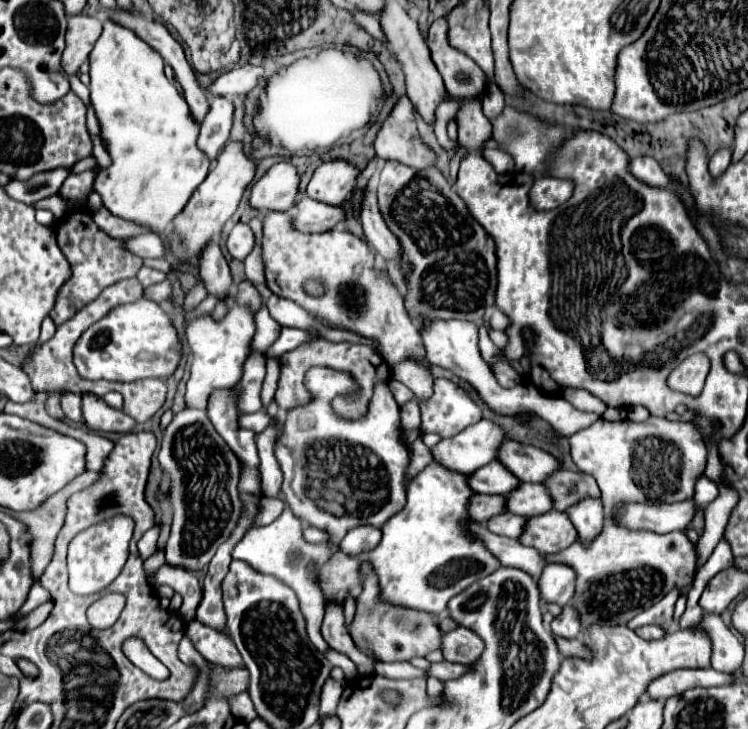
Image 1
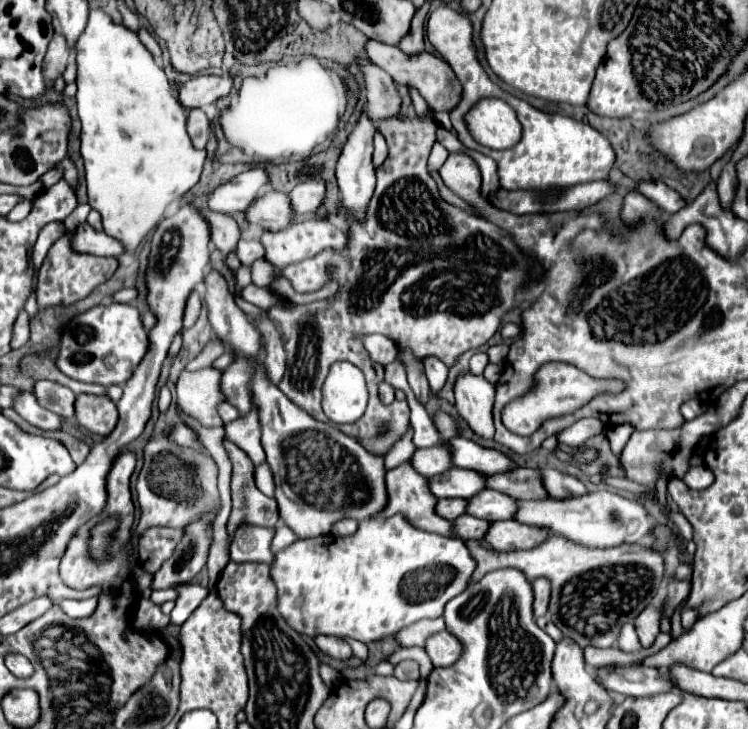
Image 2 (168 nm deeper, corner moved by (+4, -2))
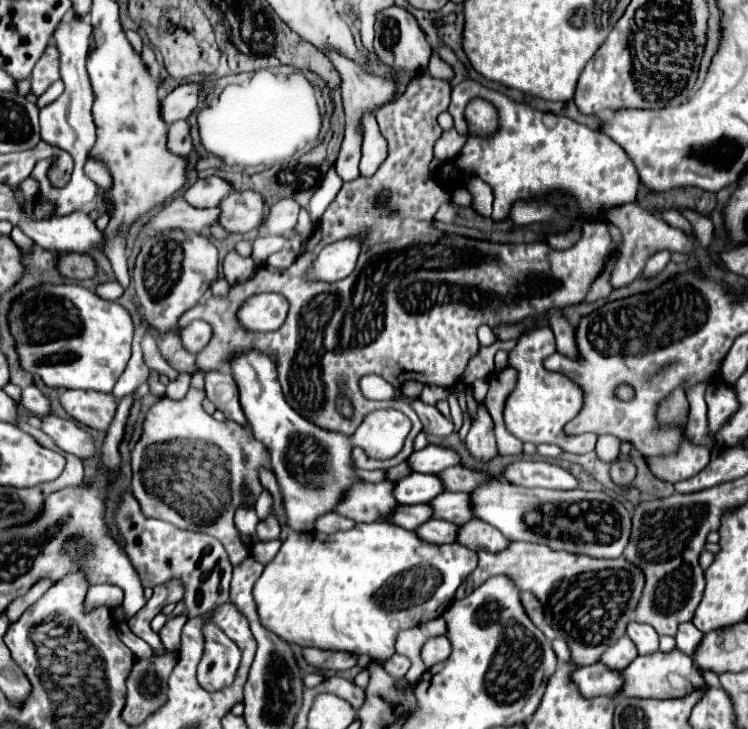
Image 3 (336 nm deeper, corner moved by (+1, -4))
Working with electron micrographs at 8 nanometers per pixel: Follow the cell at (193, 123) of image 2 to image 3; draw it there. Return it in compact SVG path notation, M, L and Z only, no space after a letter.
M175 121L169 127L169 149L173 153L189 155L193 151L193 141L191 141L191 125L187 121Z

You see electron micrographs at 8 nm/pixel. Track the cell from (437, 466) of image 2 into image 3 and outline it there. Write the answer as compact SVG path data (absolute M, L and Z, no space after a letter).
M403 461L403 463L399 463L399 465L395 465L395 467L391 467L391 469L387 471L387 479L395 479L395 481L399 481L399 479L407 477L409 473L411 473L409 463L407 463L407 461Z

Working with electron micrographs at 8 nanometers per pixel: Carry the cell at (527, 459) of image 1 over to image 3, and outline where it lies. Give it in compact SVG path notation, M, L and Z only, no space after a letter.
M429 445L421 451L413 451L407 461L413 471L431 473L431 475L437 475L449 467L461 465L459 453L451 447L441 447L441 445Z

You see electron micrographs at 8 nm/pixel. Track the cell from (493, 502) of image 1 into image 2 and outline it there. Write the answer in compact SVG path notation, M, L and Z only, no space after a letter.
M440 499L436 503L436 511L444 519L452 521L452 519L464 515L464 511L466 511L466 499Z

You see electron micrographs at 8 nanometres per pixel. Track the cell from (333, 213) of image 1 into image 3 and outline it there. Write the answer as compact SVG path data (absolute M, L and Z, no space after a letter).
M255 191L231 193L221 203L221 227L229 233L249 233L259 229L267 217L267 203Z

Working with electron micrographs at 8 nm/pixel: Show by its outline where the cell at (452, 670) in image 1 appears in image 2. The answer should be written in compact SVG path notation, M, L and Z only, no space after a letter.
M400 661L394 667L394 677L398 677L398 679L418 679L418 663L416 661Z

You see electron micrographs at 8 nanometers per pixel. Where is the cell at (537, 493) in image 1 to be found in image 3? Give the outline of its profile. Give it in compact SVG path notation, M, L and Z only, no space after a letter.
M445 491L437 501L431 501L433 509L437 509L437 517L445 521L453 521L457 525L465 525L467 521L475 519L473 515L473 501L469 493L451 493Z

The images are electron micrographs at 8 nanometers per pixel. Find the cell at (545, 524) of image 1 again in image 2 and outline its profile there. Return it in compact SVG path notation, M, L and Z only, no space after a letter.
M508 519L508 521L490 523L484 539L496 551L516 551L516 549L532 549L538 543L546 541L548 531Z

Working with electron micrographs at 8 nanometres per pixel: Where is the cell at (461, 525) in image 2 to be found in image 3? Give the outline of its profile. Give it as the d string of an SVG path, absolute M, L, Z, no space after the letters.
M433 519L427 521L425 525L421 525L417 529L417 535L423 537L427 543L457 543L457 533L459 533L459 525L443 521L443 519Z

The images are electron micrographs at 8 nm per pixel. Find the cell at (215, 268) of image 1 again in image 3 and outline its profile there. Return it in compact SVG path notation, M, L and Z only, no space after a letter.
M257 349L239 353L229 361L233 379L239 385L241 407L257 441L261 441L271 457L271 469L277 477L285 521L291 531L315 531L315 521L333 513L343 495L363 479L351 457L353 441L349 435L333 433L313 425L309 419L295 413L281 393L277 381L277 367L269 357Z

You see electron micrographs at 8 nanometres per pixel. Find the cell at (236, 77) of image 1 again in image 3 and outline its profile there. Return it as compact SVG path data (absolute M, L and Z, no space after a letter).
M185 83L175 87L161 103L161 115L165 117L167 123L187 119L193 109L197 107L199 93L203 91L203 83Z

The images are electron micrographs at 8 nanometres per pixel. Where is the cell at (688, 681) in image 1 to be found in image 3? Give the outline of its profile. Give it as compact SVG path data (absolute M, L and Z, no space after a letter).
M603 663L579 667L573 673L573 681L577 681L577 685L579 685L581 693L585 693L585 697L599 697L599 695L615 697L617 693L621 693L621 689L625 685L623 671L611 671Z

